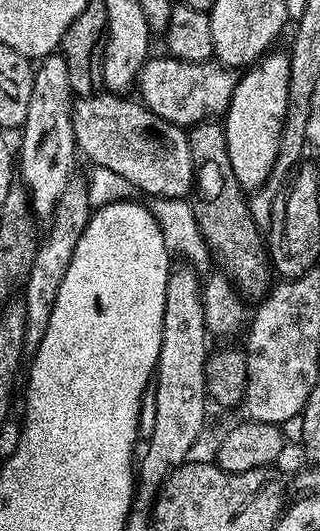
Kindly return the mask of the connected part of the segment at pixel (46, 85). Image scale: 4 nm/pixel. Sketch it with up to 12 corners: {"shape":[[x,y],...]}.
{"shape":[[37,62],[16,169],[35,218],[71,184],[68,65]]}

